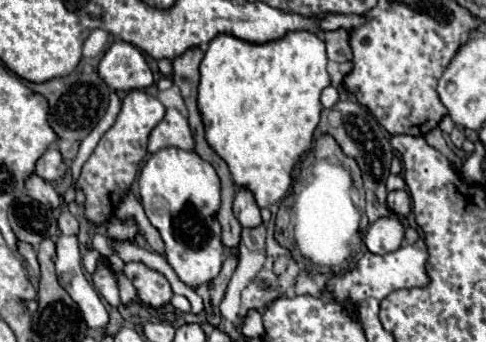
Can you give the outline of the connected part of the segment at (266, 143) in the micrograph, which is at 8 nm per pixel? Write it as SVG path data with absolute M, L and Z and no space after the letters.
M288 31L284 37L268 43L248 43L222 33L208 43L199 67L197 89L197 105L204 119L206 139L228 163L236 187L250 187L258 207L270 207L286 195L292 183L294 165L312 145L314 129L324 109L320 93L330 85L326 63L326 45L320 35L310 31Z

